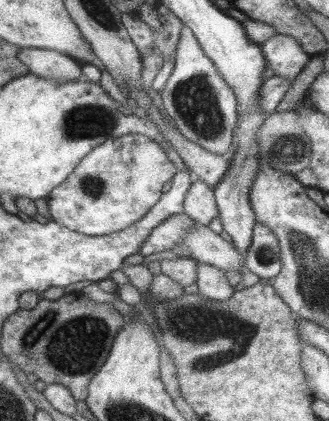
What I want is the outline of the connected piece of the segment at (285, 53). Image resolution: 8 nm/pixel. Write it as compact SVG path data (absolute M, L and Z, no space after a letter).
M277 33L260 45L268 63L267 67L274 71L275 77L287 79L289 87L310 62L311 55L303 49L298 39L291 36Z

